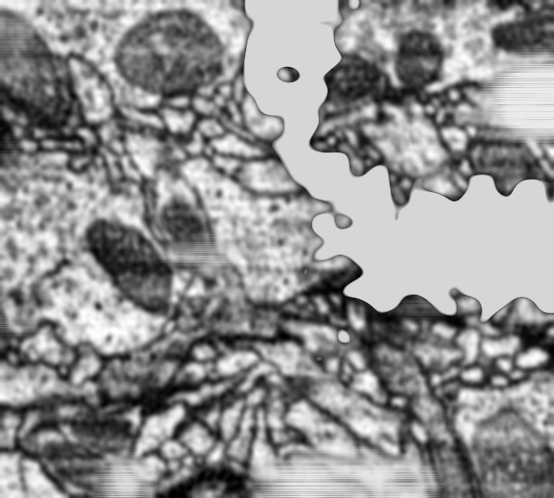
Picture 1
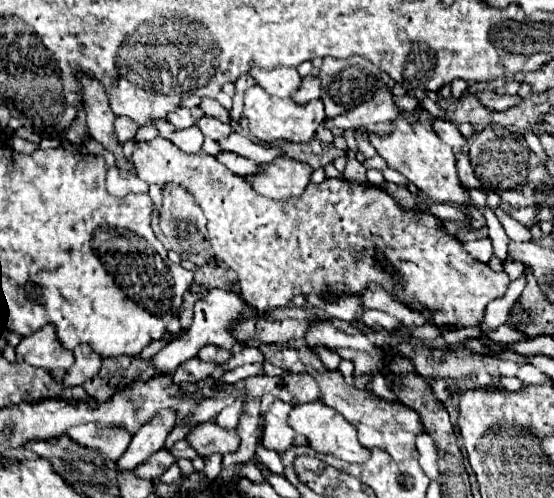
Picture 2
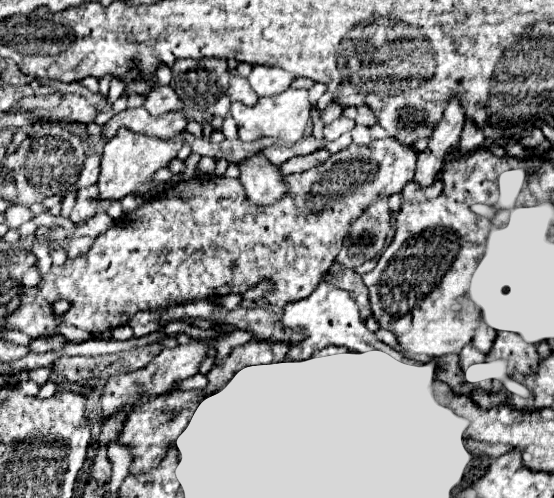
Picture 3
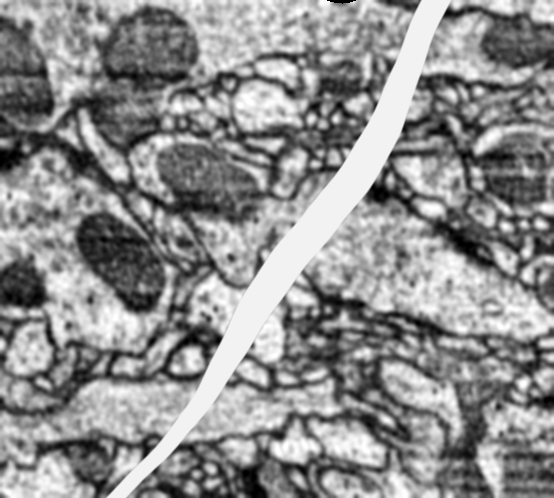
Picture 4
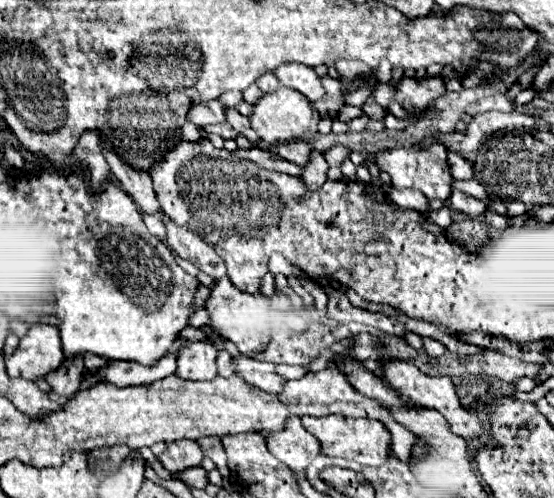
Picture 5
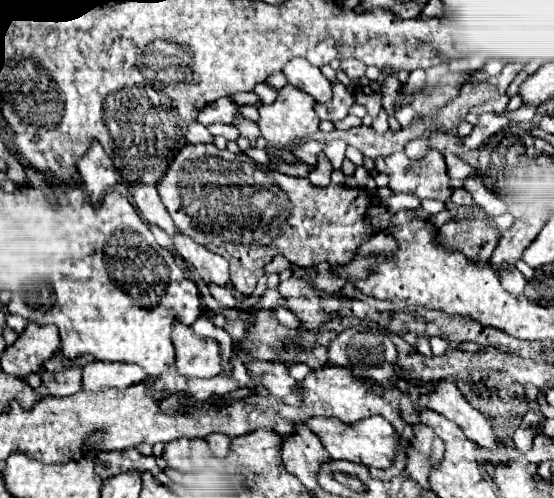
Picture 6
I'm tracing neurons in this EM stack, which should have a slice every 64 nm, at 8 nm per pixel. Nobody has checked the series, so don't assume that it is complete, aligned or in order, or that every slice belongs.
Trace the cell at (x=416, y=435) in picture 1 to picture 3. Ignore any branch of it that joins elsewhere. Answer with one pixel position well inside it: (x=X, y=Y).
(x=119, y=458)

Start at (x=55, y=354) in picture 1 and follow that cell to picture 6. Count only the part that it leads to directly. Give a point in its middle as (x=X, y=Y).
(x=38, y=343)

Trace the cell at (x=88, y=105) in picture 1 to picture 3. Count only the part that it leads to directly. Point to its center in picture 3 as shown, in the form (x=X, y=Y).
(x=446, y=136)

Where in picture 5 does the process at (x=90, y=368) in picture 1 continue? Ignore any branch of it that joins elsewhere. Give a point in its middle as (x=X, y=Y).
(x=65, y=382)

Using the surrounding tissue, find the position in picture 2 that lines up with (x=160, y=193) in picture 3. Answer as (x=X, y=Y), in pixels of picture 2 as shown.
(x=393, y=193)

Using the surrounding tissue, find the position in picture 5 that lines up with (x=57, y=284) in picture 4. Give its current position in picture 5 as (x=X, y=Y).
(x=70, y=292)

